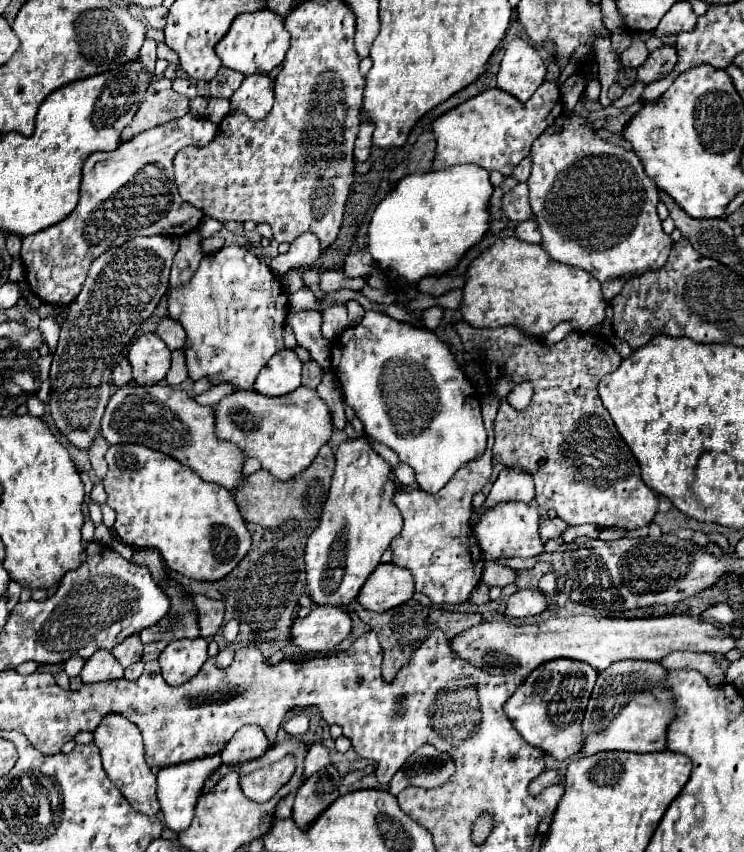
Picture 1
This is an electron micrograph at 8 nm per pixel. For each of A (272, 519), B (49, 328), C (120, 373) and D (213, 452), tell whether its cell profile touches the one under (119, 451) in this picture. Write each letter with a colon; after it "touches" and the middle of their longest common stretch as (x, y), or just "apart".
A: touches (238, 508)
B: apart
C: apart
D: touches (176, 461)

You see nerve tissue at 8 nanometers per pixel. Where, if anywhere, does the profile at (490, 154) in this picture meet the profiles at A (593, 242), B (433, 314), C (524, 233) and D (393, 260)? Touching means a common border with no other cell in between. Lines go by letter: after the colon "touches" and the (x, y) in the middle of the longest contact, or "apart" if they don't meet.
A: touches (543, 131)
B: apart
C: apart
D: touches (462, 164)

